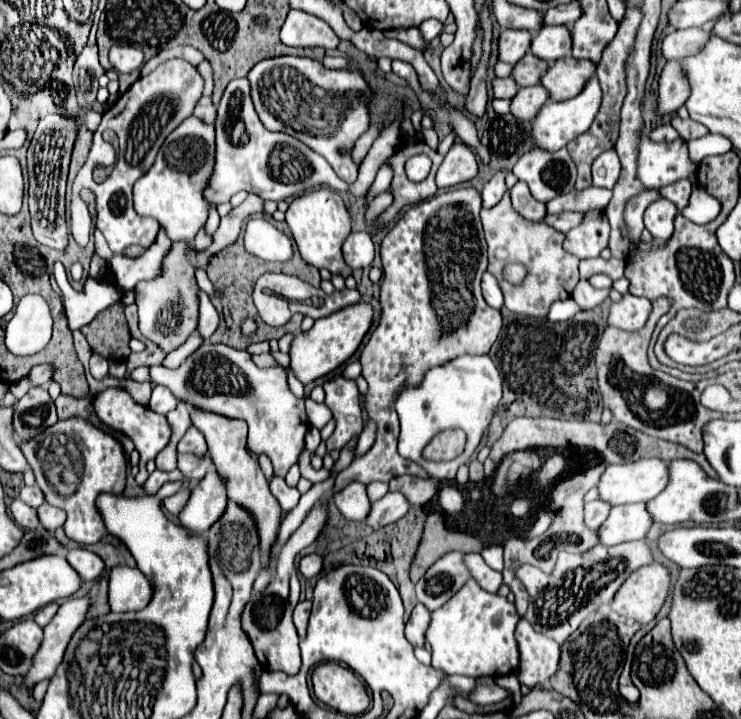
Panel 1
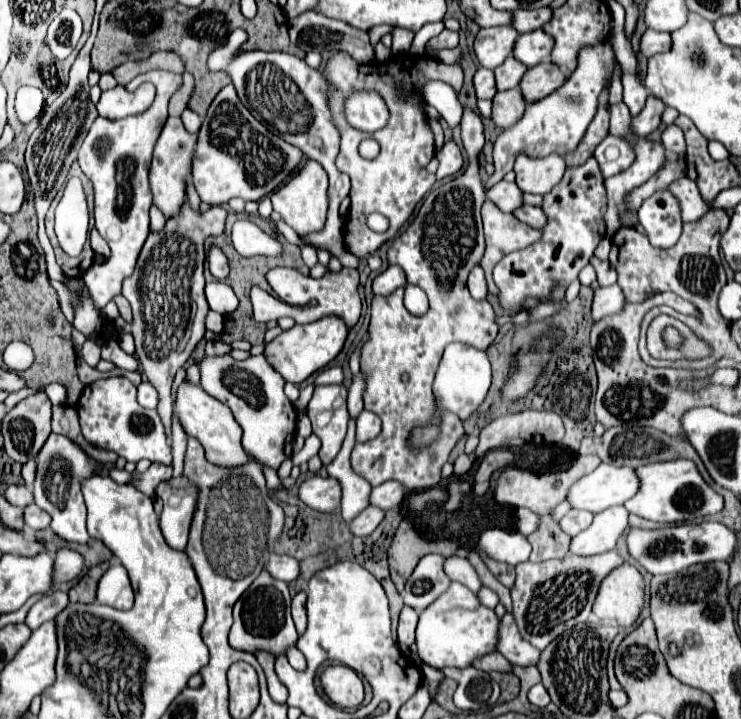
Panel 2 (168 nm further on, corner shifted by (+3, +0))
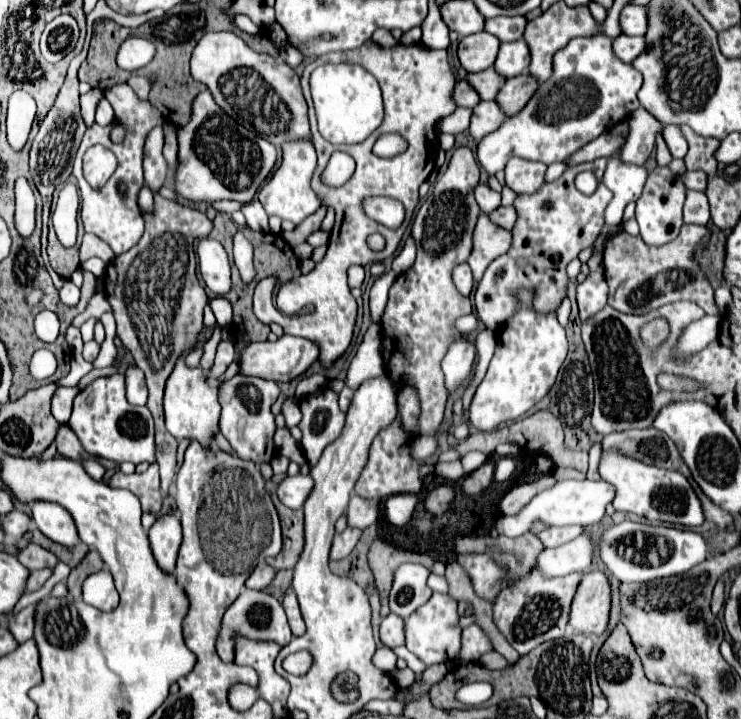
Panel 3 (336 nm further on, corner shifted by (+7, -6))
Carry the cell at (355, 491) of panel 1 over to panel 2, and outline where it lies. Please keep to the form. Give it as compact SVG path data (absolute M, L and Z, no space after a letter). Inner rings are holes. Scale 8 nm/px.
M312 476L298 486L300 500L318 512L336 512L340 508L340 484L334 478Z

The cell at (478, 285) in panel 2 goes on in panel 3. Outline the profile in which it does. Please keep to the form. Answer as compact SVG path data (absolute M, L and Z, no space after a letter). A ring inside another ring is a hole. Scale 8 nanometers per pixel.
M468 264L458 266L458 268L454 270L452 278L454 278L454 284L456 284L456 288L458 288L460 294L464 294L464 296L470 296L470 294L472 294L474 280L472 280L472 270L470 270Z

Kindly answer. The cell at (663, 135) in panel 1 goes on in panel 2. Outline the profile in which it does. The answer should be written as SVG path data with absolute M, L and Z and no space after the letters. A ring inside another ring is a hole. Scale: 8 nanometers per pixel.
M676 124L664 128L664 132L662 132L662 144L664 144L664 148L666 148L670 154L684 154L684 152L686 152L684 132L682 132Z

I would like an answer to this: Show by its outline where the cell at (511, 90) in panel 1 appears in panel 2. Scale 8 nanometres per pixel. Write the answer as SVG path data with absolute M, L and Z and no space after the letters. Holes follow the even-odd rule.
M478 68L478 72L474 74L474 90L476 90L476 98L492 98L496 94L494 72L486 68Z

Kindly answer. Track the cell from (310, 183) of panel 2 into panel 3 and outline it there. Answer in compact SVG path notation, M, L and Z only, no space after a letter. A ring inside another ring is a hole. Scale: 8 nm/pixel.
M286 142L282 146L282 164L274 170L272 178L258 190L258 200L262 202L268 216L278 216L282 220L290 220L292 224L300 224L304 218L314 214L320 208L320 200L314 194L310 180L316 170L316 152L310 142Z

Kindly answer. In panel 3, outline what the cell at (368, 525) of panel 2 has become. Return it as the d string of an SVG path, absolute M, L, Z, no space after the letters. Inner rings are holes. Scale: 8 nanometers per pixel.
M348 526L344 532L336 534L336 536L334 536L334 542L332 542L330 558L332 558L332 560L346 558L346 556L354 550L356 542L360 540L360 536L362 536L362 530L360 530L360 528L350 528L350 526Z

